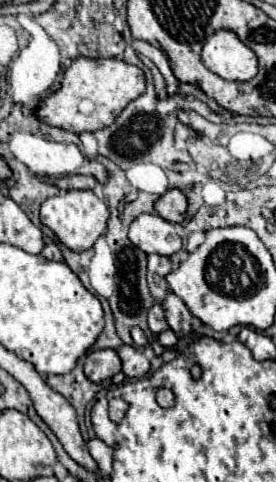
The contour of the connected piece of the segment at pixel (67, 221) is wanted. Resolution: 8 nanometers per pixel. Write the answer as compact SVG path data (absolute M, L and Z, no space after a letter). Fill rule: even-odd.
M61 191L41 205L41 223L49 227L57 235L57 239L75 253L91 249L95 241L107 231L107 221L109 209L105 201L101 201L91 191Z

